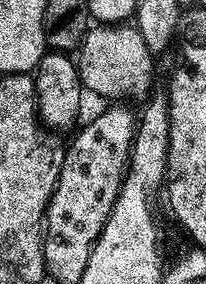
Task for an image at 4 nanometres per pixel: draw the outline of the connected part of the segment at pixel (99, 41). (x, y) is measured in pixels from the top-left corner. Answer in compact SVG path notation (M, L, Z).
M99 24L90 27L77 46L75 63L80 74L82 87L89 91L115 100L131 96L146 97L153 85L153 52L146 46L138 27L131 24Z

